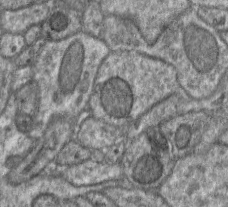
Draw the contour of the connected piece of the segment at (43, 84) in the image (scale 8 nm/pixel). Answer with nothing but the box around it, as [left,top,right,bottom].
[27,31,111,141]

